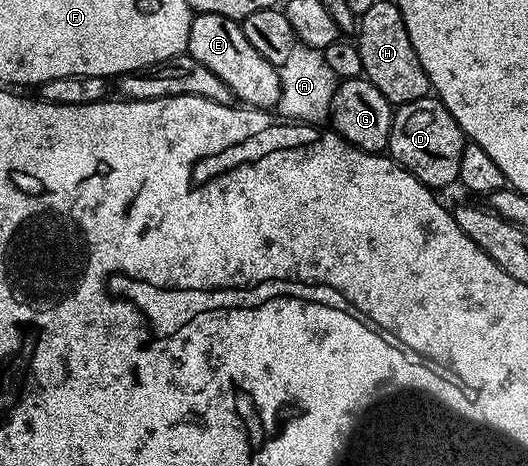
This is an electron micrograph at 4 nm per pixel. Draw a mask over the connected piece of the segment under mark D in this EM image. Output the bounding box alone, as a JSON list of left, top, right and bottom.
[387,95,466,191]

